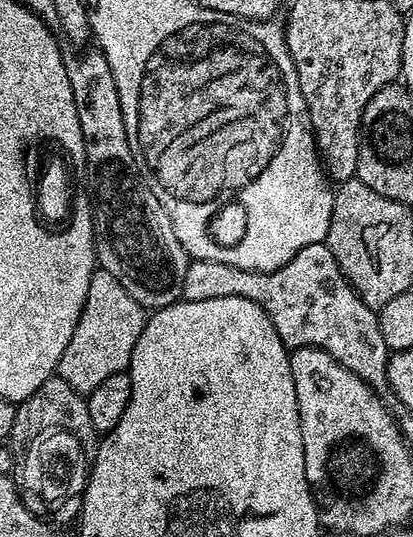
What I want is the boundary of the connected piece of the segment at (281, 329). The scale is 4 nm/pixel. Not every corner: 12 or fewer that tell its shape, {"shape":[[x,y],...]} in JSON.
{"shape":[[326,243],[274,271],[194,259],[191,301],[243,297],[290,349],[392,396],[390,349]]}

